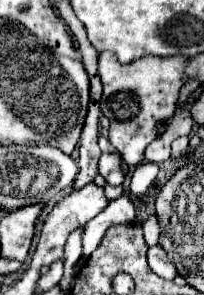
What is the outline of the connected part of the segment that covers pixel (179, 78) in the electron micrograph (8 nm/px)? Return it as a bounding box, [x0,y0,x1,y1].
[98,52,188,170]

